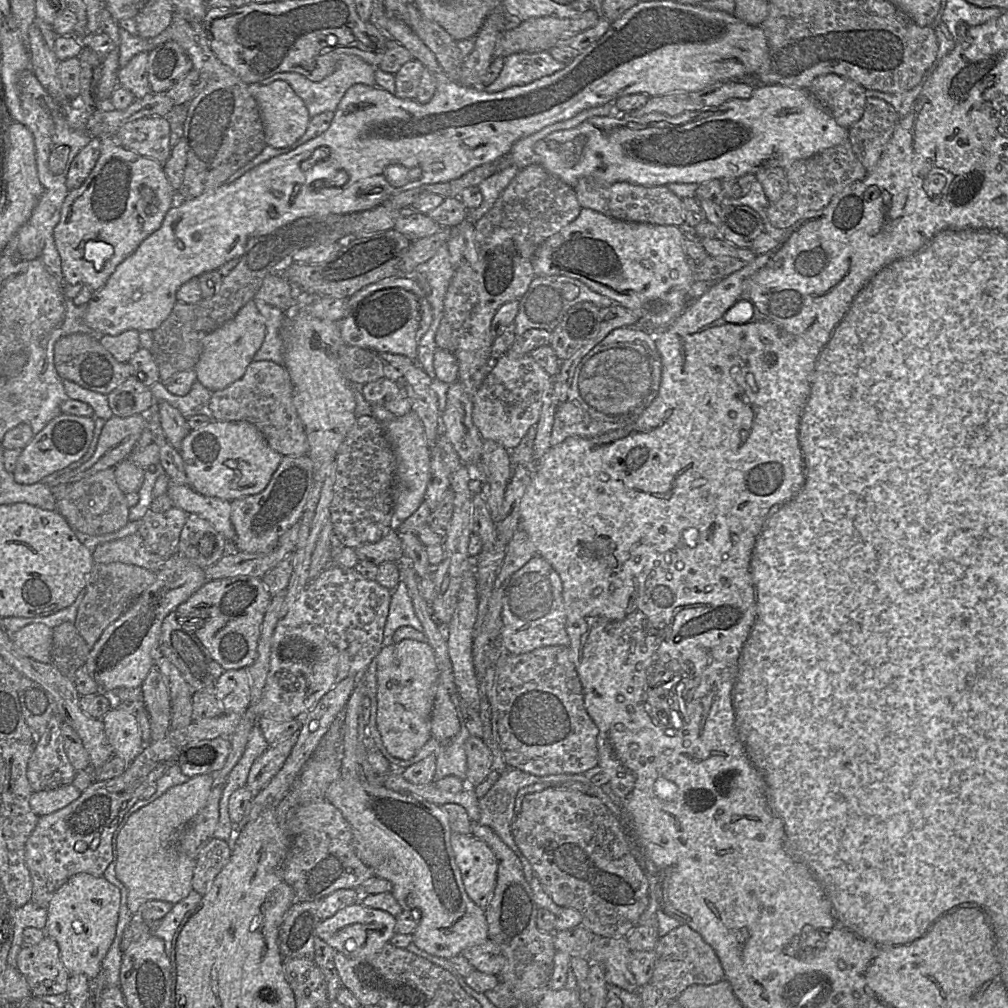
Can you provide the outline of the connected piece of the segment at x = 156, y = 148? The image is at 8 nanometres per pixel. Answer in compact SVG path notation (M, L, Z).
M151 116L124 124L116 139L126 149L164 164L170 154L171 127L167 117Z

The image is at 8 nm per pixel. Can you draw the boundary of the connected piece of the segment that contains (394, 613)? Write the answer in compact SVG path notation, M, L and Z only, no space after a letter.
M400 581L392 591L389 612L383 631L386 643L394 643L395 641L394 639L391 641L391 637L398 628L404 626L411 626L422 631L422 624L415 613L408 588L403 581Z

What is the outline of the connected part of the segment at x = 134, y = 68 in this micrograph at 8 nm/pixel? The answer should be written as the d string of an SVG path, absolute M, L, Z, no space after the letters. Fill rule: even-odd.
M141 52L135 55L118 73L118 86L132 92L136 99L152 92L148 81L148 54L148 52Z

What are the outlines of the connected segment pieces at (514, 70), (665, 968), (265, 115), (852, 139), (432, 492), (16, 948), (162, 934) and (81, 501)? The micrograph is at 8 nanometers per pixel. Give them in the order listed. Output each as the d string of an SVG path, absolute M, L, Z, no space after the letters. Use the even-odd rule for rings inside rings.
M549 51L511 54L504 58L504 66L498 78L483 88L495 93L509 87L526 85L552 75L565 66L566 64L554 59Z
M681 925L660 937L654 950L656 963L650 985L669 1002L675 1001L689 986L712 985L725 980L723 967L713 948L700 934L686 925Z
M278 80L269 85L253 83L248 89L259 107L267 146L288 147L305 133L311 116L303 100L287 82Z
M868 97L862 117L849 128L849 143L866 172L881 158L900 115L887 102Z
M443 433L432 446L432 451L434 456L431 459L431 479L422 503L435 509L450 489L452 474L466 465L460 460L453 445Z
M32 901L14 908L9 903L9 916L13 924L13 938L7 956L7 965L17 967L17 955L23 946L23 931L26 927L44 929L47 910Z
M194 889L181 901L173 904L172 909L156 924L153 925L152 934L161 938L165 943L165 952L169 957L172 949L174 933L187 912L195 908L202 896Z
M115 467L72 483L69 494L56 502L56 510L66 519L74 531L91 536L116 532L129 522L129 505L126 494L120 489Z

